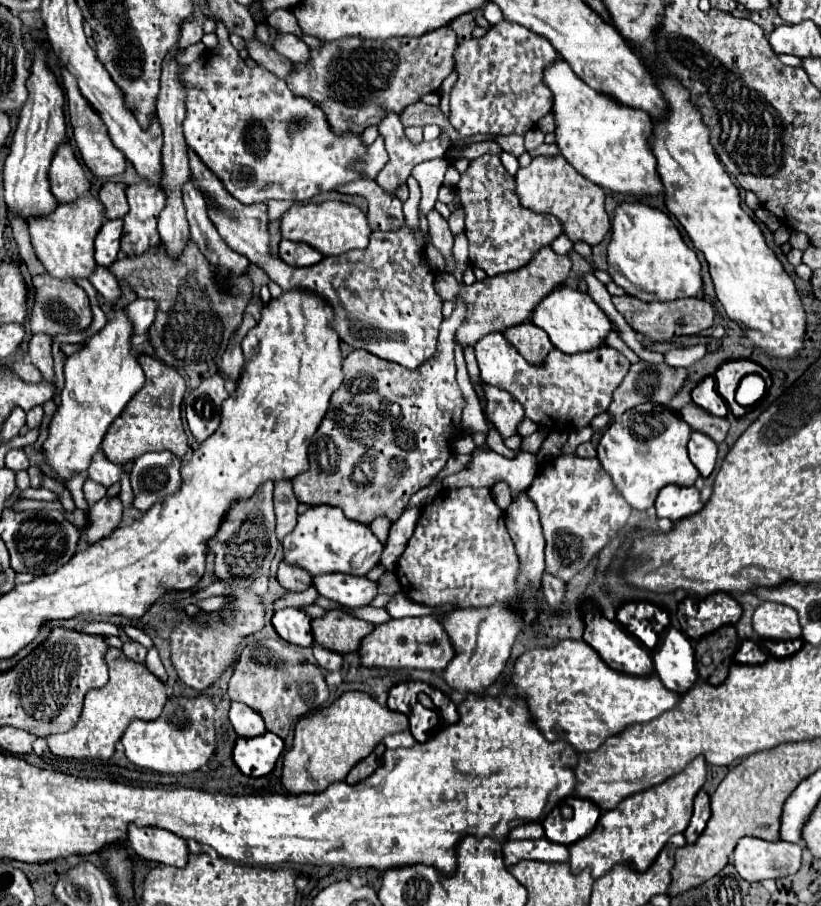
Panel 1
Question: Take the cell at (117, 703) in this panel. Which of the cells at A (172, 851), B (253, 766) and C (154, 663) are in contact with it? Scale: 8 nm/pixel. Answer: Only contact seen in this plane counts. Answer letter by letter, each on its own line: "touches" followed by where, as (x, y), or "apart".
A: apart
B: apart
C: touches (154, 674)

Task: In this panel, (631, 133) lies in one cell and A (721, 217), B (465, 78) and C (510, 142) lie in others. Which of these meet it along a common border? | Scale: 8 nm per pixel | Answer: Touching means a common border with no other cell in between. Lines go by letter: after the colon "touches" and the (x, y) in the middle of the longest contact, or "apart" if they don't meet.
A: touches (656, 159)
B: touches (547, 85)
C: apart

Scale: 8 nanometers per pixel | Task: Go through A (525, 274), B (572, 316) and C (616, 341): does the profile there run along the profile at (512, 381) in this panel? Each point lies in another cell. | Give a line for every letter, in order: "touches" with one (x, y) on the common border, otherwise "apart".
A: touches (488, 333)
B: touches (578, 352)
C: touches (619, 352)

